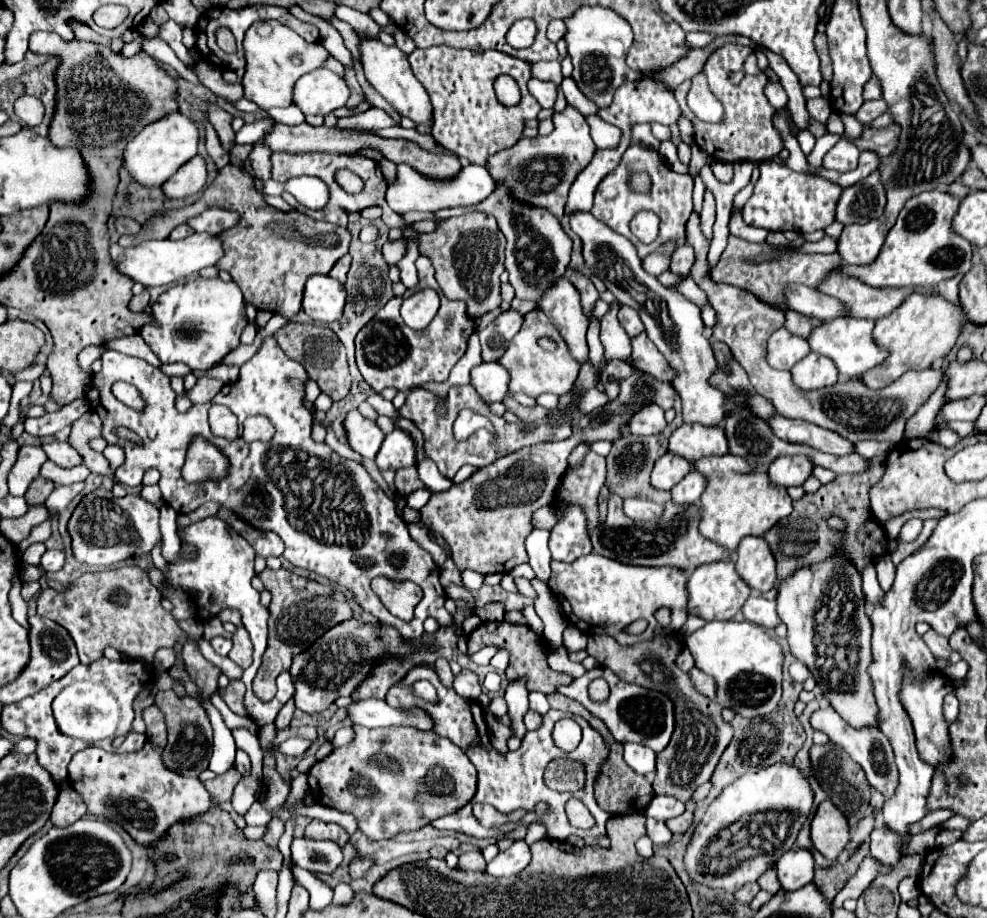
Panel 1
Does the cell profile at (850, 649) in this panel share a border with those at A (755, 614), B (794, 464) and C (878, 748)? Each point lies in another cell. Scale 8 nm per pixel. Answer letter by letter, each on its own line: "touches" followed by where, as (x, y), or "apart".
A: touches (777, 612)
B: apart
C: touches (849, 723)

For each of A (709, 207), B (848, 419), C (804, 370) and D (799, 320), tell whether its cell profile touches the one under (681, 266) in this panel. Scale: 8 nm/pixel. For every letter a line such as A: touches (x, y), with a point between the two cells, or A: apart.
A: apart
B: touches (694, 257)
C: apart
D: apart

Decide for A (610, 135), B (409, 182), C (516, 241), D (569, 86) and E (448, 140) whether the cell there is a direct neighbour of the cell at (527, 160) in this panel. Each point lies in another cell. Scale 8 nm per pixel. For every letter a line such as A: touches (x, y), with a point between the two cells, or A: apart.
A: touches (590, 132)
B: touches (491, 175)
C: touches (526, 200)
D: touches (577, 108)
E: touches (503, 149)

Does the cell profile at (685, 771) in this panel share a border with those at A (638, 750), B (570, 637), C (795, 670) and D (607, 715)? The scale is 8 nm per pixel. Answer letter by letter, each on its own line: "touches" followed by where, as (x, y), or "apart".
A: touches (654, 763)
B: touches (586, 641)
C: apart
D: touches (649, 689)

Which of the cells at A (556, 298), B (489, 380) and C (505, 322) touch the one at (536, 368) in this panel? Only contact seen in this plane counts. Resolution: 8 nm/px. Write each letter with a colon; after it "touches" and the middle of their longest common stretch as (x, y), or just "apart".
A: touches (560, 334)
B: touches (508, 375)
C: touches (513, 338)

